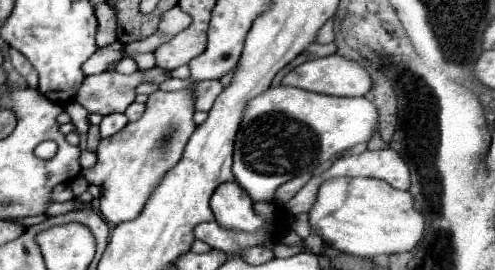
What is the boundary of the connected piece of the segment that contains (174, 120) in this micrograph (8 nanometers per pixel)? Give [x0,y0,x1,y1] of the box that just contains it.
[84,91,194,223]

